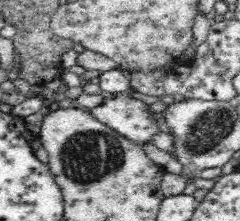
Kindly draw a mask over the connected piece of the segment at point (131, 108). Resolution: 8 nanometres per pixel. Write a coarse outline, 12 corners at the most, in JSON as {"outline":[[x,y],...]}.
{"outline":[[124,92],[88,112],[142,146],[159,131]]}

